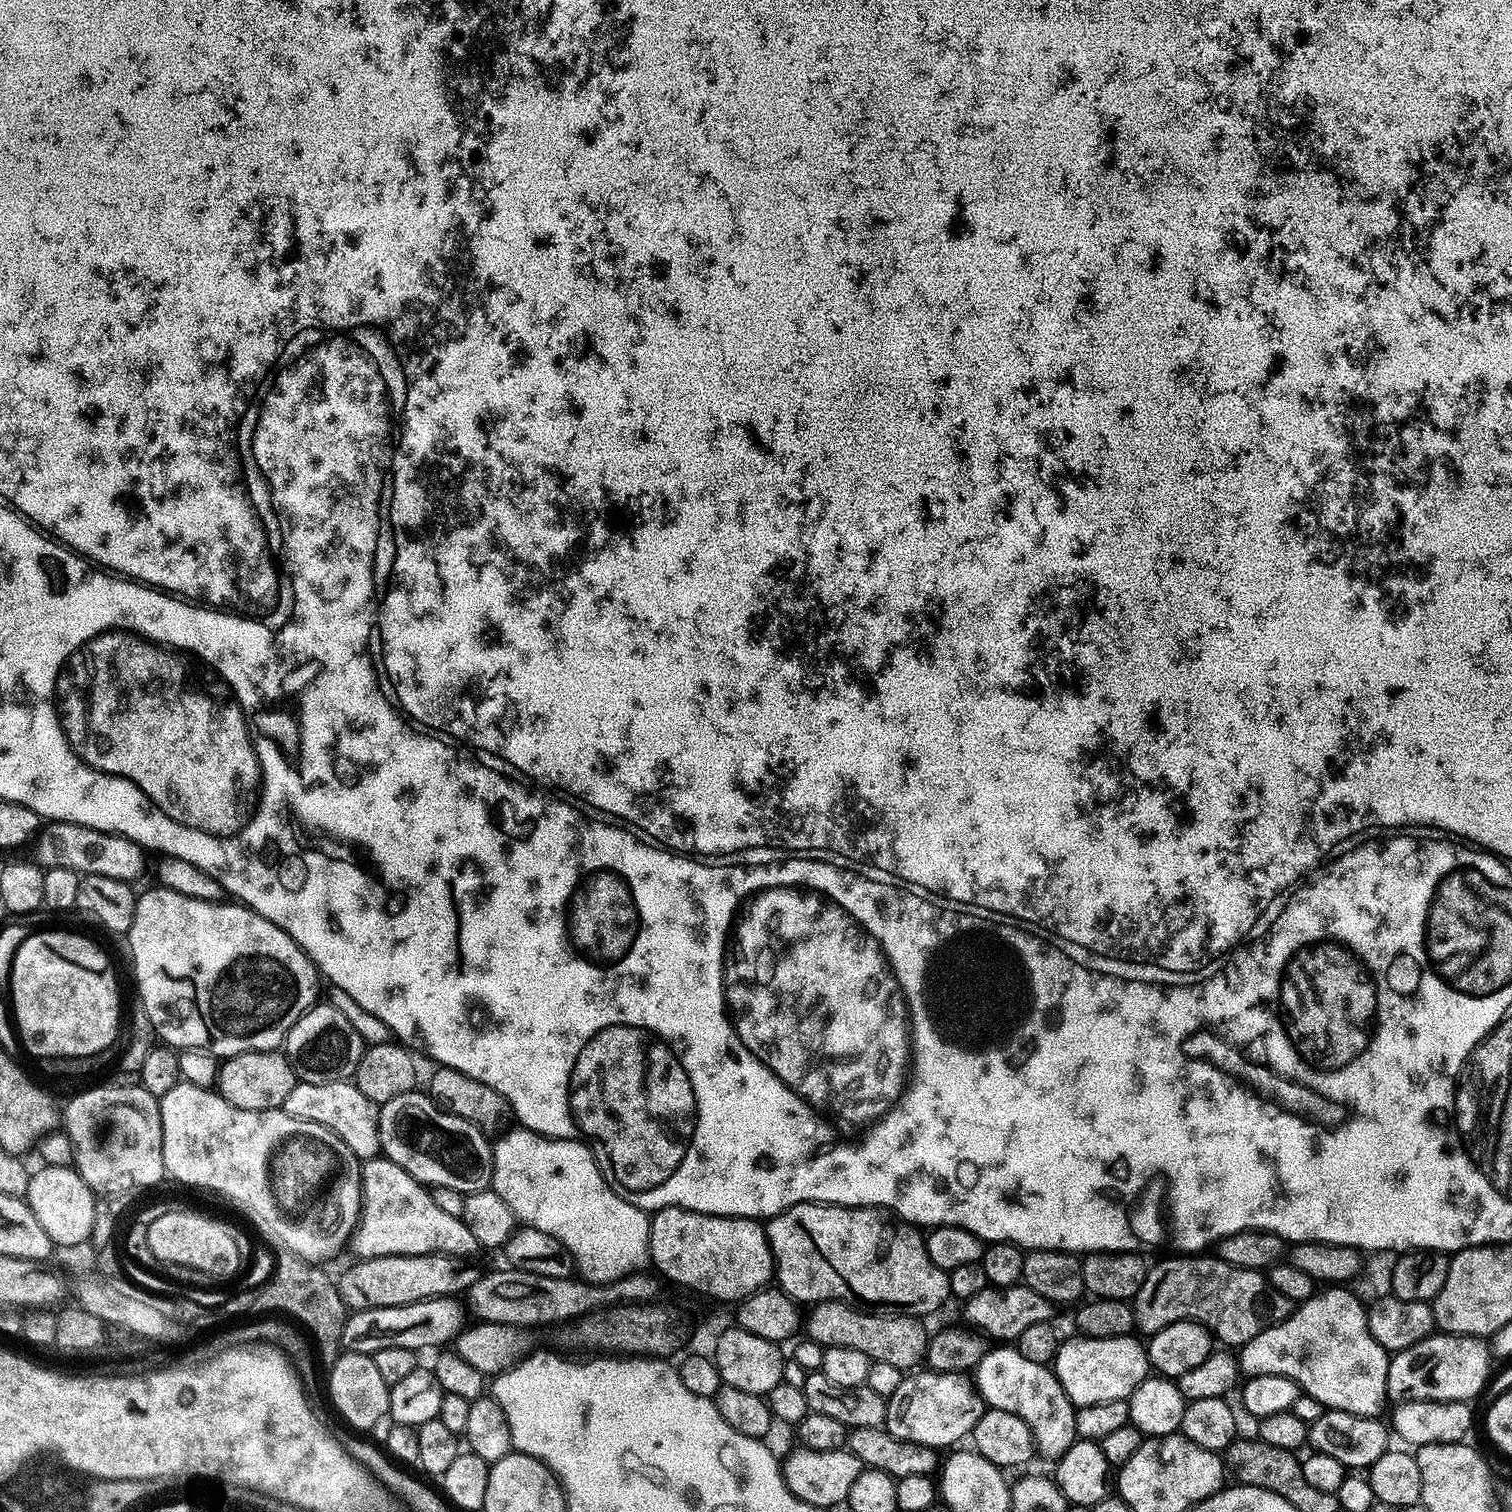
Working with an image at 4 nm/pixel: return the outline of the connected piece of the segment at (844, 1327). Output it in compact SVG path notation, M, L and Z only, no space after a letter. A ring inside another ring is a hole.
M822 1300L811 1305L807 1311L803 1331L807 1339L823 1344L825 1348L850 1346L854 1350L862 1350L862 1354L869 1356L873 1362L887 1362L901 1370L912 1370L924 1364L930 1332L924 1329L923 1319L885 1314L879 1310L861 1310L842 1300Z

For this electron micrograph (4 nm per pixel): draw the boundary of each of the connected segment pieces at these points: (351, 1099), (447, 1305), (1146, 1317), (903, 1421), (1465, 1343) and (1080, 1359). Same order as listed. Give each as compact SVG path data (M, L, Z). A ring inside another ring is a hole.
M301 1080L290 1090L283 1109L294 1118L302 1118L306 1122L318 1122L329 1128L361 1161L370 1160L381 1155L380 1135L378 1134L378 1118L380 1110L377 1104L362 1090L358 1090L355 1082L335 1080L334 1082L306 1082Z
M439 1296L437 1300L423 1300L406 1306L361 1308L353 1311L344 1321L343 1351L371 1354L378 1350L386 1350L386 1346L402 1346L417 1350L443 1349L445 1346L451 1345L455 1336L466 1327L466 1319L464 1320L466 1312L461 1301L460 1304L458 1301L459 1299L456 1298Z
M1168 1254L1165 1257L1165 1260L1153 1263L1149 1267L1146 1282L1142 1282L1142 1290L1138 1290L1134 1301L1145 1333L1157 1332L1179 1320L1193 1320L1208 1329L1219 1343L1221 1340L1224 1343L1221 1345L1243 1346L1250 1342L1250 1338L1254 1338L1271 1324L1285 1320L1292 1313L1292 1300L1276 1290L1264 1272L1246 1270L1242 1266L1230 1266L1230 1262L1220 1259L1216 1254Z
M920 1371L905 1375L898 1390L887 1397L884 1427L891 1436L899 1440L909 1440L937 1450L951 1449L959 1445L956 1443L963 1436L964 1439L971 1437L974 1426L986 1405L980 1399L975 1383L967 1375L958 1372ZM916 1374L917 1376L912 1376Z
M1433 1334L1422 1342L1406 1350L1395 1353L1388 1362L1386 1378L1387 1399L1393 1405L1405 1404L1411 1400L1462 1400L1475 1401L1475 1396L1485 1390L1490 1380L1488 1371L1492 1368L1494 1357L1487 1339L1478 1336L1454 1336L1451 1334Z
M1077 1335L1076 1340L1065 1339L1056 1351L1054 1371L1062 1390L1077 1408L1094 1406L1098 1402L1127 1400L1133 1390L1150 1375L1148 1350L1136 1341L1135 1335L1118 1338L1090 1338Z

